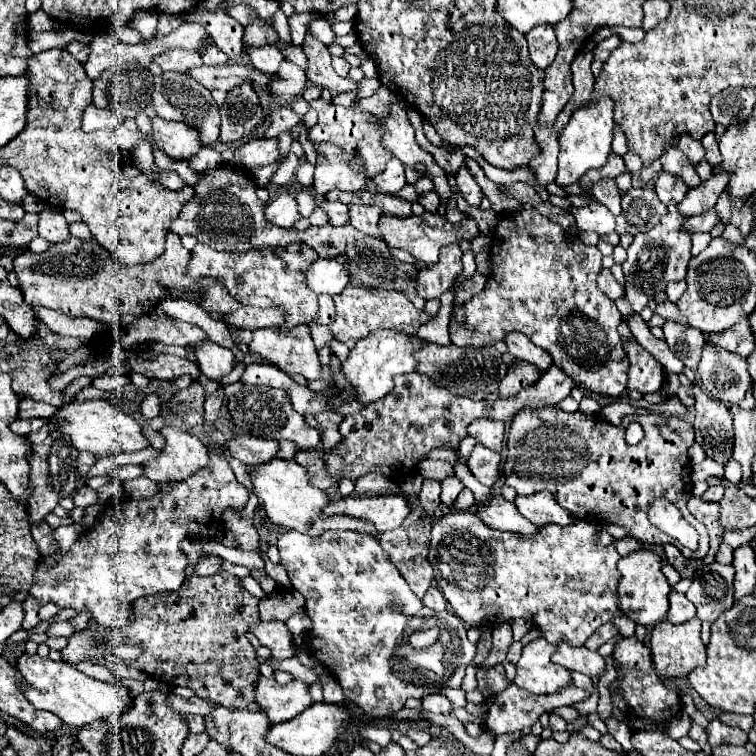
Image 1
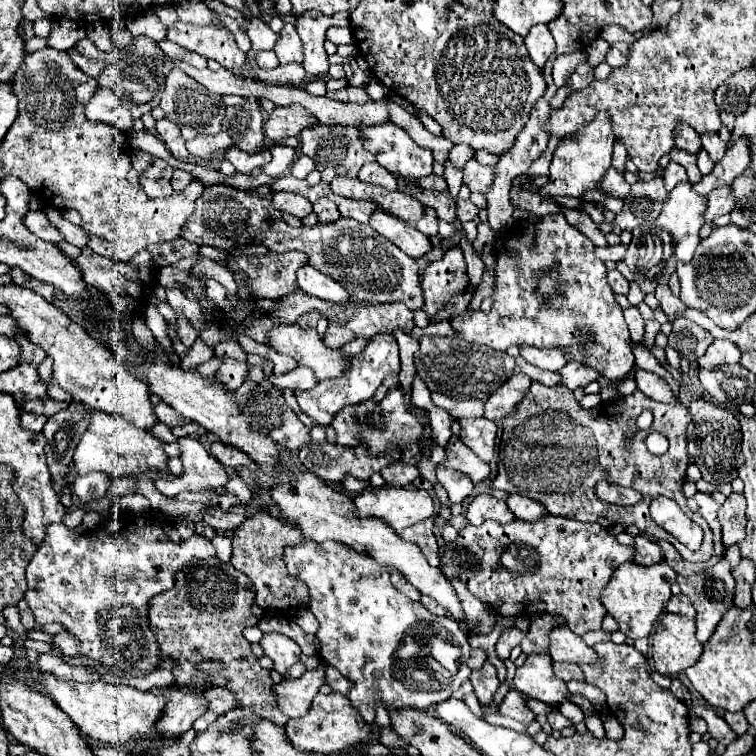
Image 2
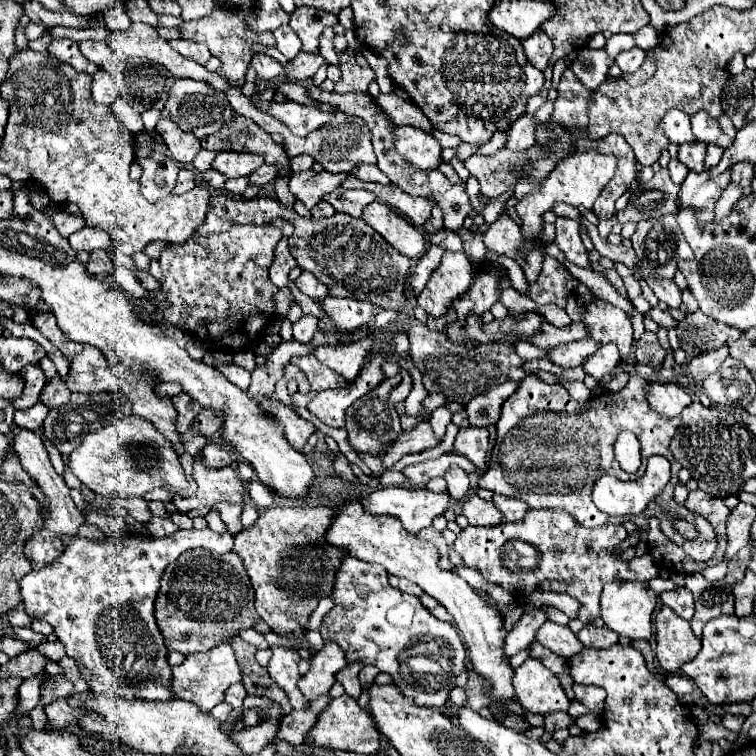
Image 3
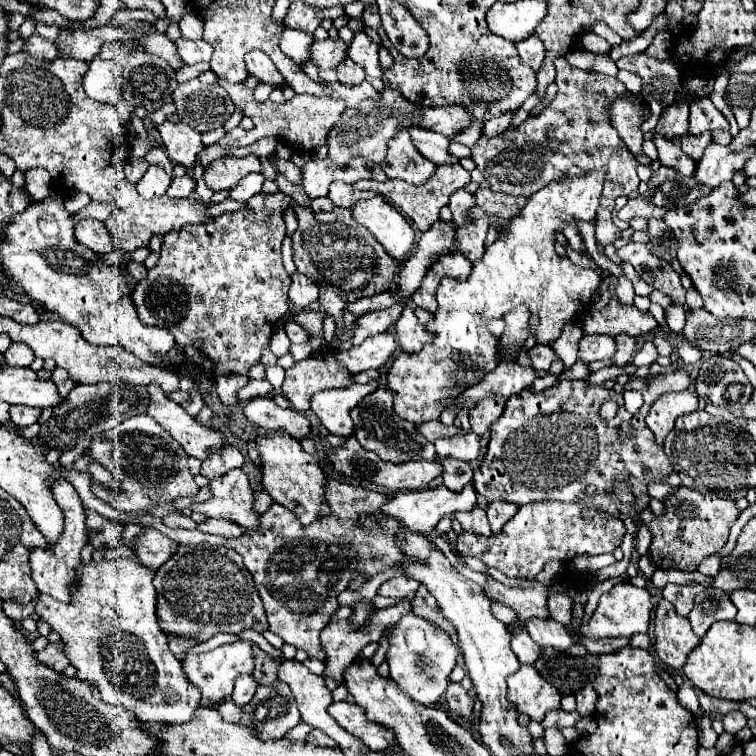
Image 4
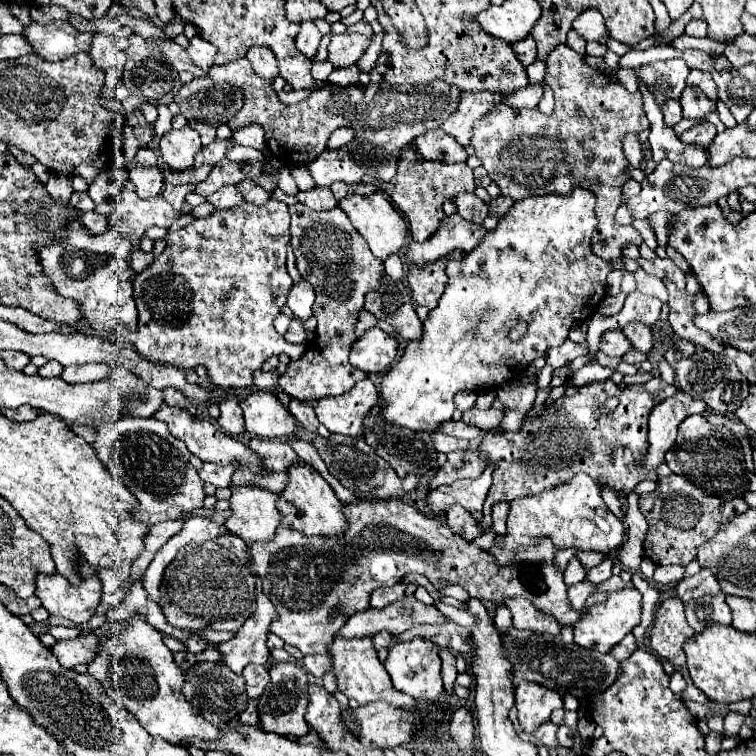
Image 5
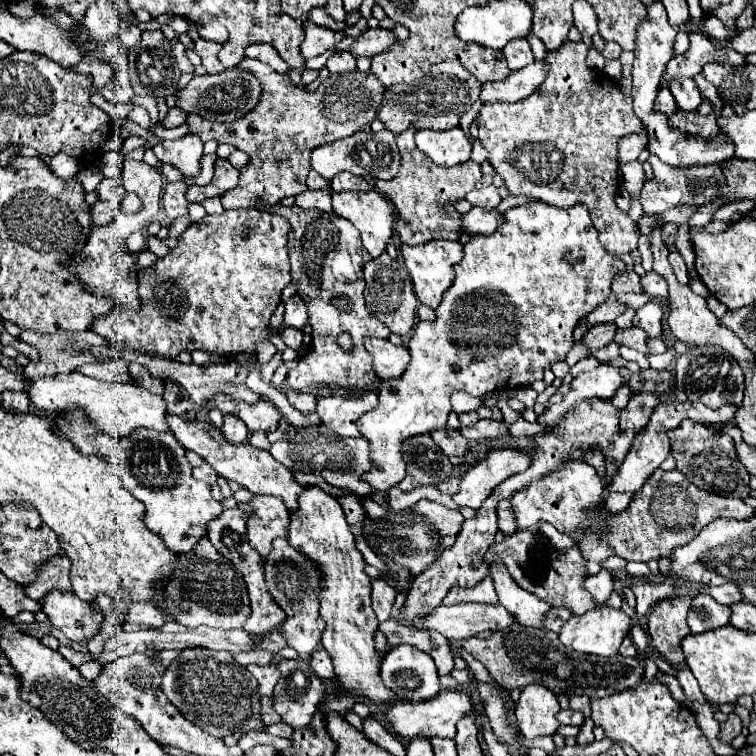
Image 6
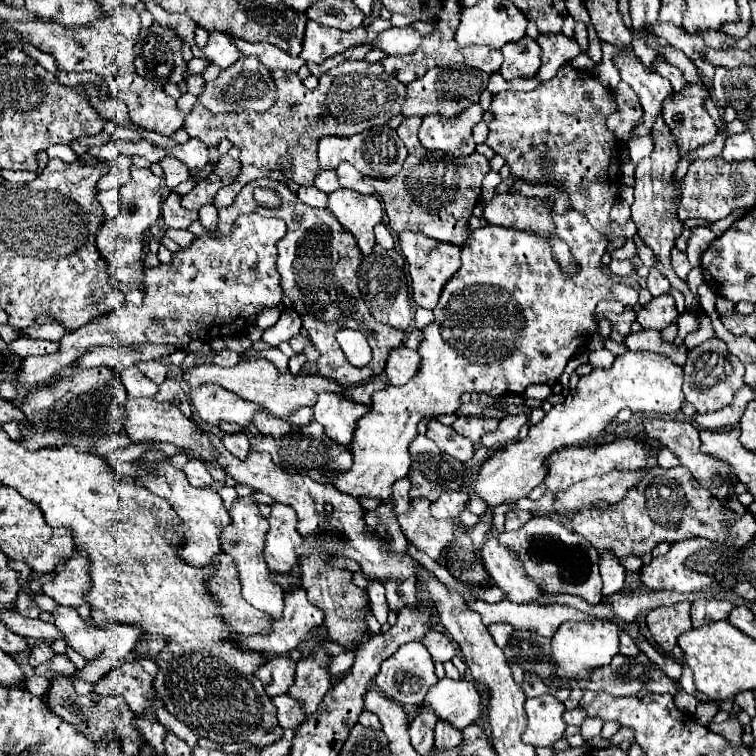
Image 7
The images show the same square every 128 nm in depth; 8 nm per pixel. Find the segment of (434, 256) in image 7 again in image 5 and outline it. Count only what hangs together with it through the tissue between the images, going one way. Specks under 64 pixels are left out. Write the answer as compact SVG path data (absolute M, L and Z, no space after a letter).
M450 252L442 260L436 260L424 268L412 268L408 272L408 284L412 290L412 298L418 306L426 306L428 310L434 310L438 306L438 300L444 292L444 286L448 282L446 278L446 260L460 258L462 252Z

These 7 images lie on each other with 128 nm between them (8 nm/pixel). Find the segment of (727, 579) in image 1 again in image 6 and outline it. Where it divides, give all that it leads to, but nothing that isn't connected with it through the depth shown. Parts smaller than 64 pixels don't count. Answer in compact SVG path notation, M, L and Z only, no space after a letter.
M698 594L692 598L688 612L688 626L692 634L702 634L720 626L726 626L730 620L730 608L718 604L710 594Z

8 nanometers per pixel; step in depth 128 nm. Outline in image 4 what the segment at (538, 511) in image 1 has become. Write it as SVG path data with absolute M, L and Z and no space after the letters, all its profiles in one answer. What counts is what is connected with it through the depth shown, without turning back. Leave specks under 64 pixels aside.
M492 502L492 504L486 508L492 532L500 532L500 528L516 514L516 510L518 510L516 504L508 504L508 502Z

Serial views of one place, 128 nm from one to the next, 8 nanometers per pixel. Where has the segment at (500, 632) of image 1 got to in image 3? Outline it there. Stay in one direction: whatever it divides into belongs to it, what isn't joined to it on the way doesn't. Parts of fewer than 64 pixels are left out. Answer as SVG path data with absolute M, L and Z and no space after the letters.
M532 610L532 612L524 612L524 616L520 618L520 622L508 632L506 642L504 642L504 654L506 656L514 656L520 650L528 648L538 632L538 628L546 622L546 614L542 610Z

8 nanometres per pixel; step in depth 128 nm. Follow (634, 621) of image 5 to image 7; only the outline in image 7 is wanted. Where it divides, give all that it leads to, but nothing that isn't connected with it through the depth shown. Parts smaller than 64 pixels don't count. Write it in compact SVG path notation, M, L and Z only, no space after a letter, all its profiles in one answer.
M580 620L580 622L564 622L560 624L558 632L552 636L552 658L558 664L556 674L570 680L570 678L586 678L588 670L596 666L608 664L618 654L618 636L620 626L612 620Z

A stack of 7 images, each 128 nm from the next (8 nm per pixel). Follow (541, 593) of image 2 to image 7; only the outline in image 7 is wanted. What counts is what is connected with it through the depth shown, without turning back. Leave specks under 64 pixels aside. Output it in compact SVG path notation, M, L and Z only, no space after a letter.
M622 438L622 440L614 440L608 442L596 450L584 450L584 448L562 448L560 452L554 452L548 458L546 464L546 476L544 476L544 488L546 492L560 492L560 490L568 490L572 484L592 478L592 476L604 476L612 470L632 470L632 468L642 468L646 464L646 450L648 450L648 442L646 440L630 440L630 438Z

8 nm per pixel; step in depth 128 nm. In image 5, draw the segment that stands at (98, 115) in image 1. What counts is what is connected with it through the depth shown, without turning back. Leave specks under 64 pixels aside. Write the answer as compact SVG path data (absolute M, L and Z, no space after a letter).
M98 32L94 36L90 56L96 70L102 70L102 72L106 72L108 68L124 68L124 62L126 62L124 52L116 46L116 38L106 32Z

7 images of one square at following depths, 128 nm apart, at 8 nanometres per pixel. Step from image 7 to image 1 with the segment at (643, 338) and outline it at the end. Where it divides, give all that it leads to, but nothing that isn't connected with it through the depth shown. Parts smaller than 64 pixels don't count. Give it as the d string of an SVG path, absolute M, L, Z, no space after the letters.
M508 332L508 336L504 336L504 344L508 346L508 352L524 362L536 364L542 370L548 370L552 366L552 358L548 352L544 352L542 348L536 348L528 336L520 334L520 332Z

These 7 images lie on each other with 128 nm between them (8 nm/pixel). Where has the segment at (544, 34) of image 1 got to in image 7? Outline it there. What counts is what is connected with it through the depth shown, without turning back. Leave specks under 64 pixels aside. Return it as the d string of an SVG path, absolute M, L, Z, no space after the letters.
M524 36L516 42L508 42L502 48L504 64L500 68L500 74L504 78L516 78L516 76L534 76L540 68L540 46L532 38Z

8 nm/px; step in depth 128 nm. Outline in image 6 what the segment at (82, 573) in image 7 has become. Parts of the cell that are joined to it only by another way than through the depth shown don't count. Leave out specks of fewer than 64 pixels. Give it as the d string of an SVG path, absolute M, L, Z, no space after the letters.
M52 556L52 560L44 560L40 564L40 580L36 584L26 584L24 592L32 600L40 600L48 590L60 588L70 590L70 560L66 556Z

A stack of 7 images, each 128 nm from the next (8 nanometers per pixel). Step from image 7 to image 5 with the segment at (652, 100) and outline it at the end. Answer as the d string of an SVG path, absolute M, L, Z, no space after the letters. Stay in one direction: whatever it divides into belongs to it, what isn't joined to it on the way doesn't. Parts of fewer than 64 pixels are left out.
M666 100L660 107L664 116L664 122L667 126L673 128L682 120L680 100Z

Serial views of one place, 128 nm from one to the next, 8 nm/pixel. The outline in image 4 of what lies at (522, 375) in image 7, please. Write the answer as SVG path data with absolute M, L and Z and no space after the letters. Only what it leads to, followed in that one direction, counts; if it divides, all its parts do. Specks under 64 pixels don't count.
M586 172L580 178L554 180L544 186L528 198L526 206L512 220L512 226L486 248L478 262L474 262L466 282L456 282L452 278L440 282L436 292L438 310L434 320L426 324L428 332L434 334L432 344L424 344L416 354L400 352L386 376L388 388L394 390L394 410L400 418L414 424L438 420L444 410L440 400L458 396L466 388L466 384L450 378L458 360L470 360L482 366L484 372L496 368L498 338L488 332L486 320L502 318L514 306L524 304L540 318L536 328L538 344L548 344L560 336L566 322L578 320L590 308L590 296L602 280L600 268L580 268L568 258L560 258L554 252L554 230L562 228L564 222L594 220L602 184L604 172Z

